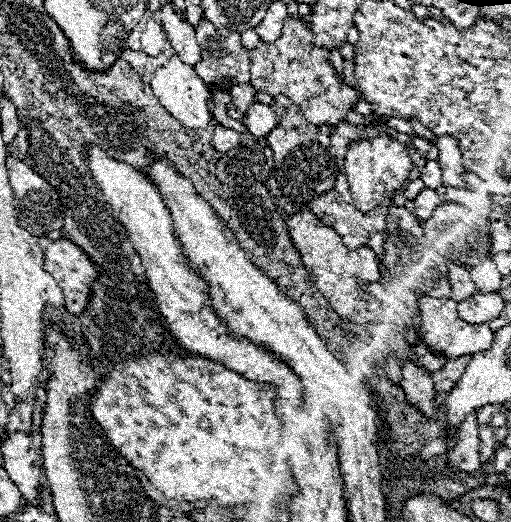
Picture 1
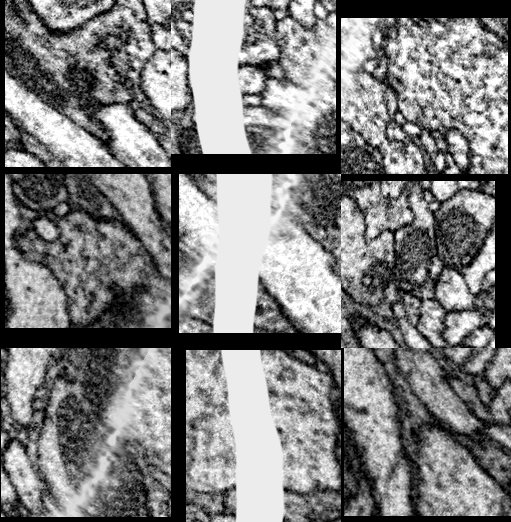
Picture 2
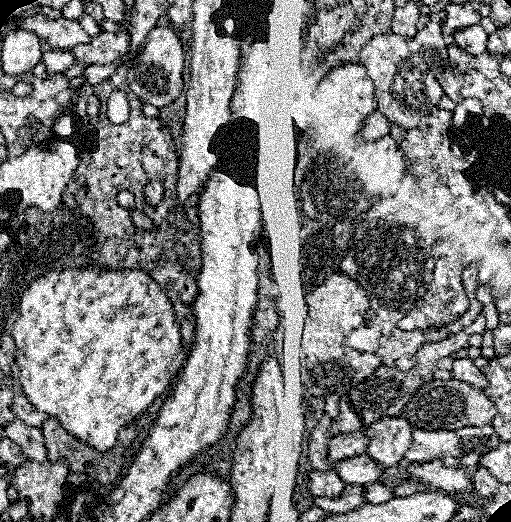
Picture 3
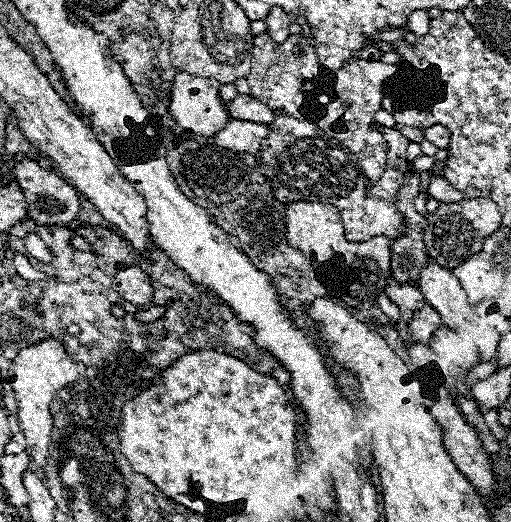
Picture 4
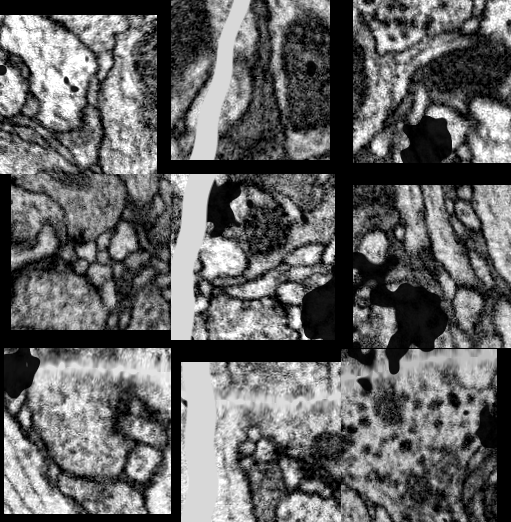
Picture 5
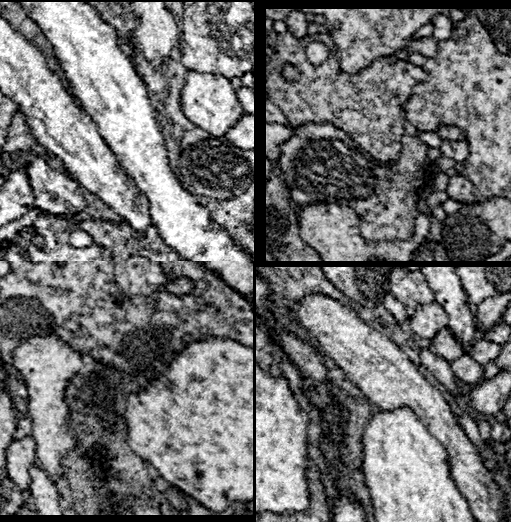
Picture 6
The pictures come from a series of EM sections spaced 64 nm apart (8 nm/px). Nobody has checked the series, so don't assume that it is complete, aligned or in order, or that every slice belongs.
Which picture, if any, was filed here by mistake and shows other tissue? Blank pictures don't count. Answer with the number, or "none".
5

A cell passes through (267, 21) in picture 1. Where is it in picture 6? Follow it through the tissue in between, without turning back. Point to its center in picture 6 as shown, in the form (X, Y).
(298, 23)

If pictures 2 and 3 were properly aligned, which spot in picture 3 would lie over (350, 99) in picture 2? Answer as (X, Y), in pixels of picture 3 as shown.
(448, 196)

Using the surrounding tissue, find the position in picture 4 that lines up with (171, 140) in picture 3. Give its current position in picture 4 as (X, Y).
(104, 232)

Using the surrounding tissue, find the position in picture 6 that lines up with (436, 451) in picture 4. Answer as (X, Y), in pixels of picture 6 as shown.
(429, 463)

